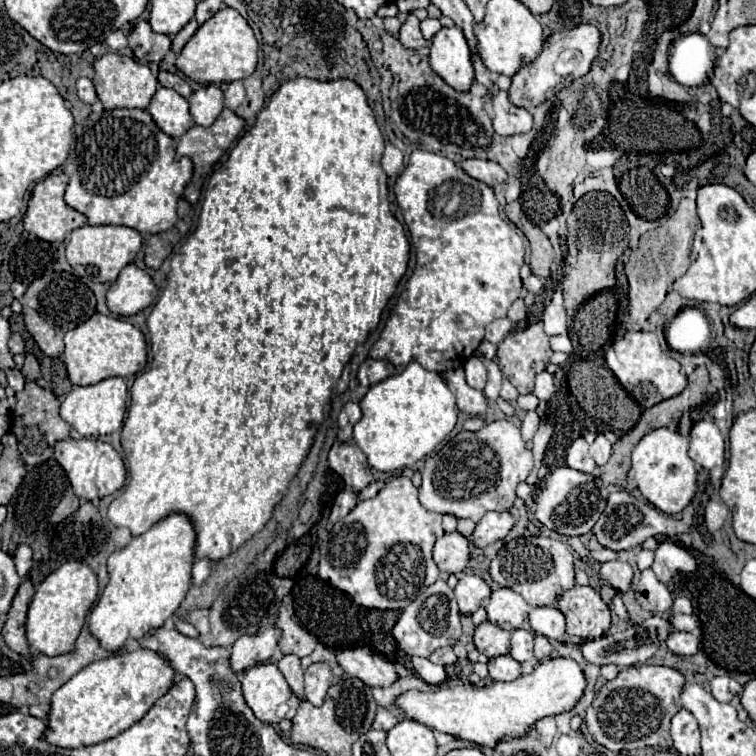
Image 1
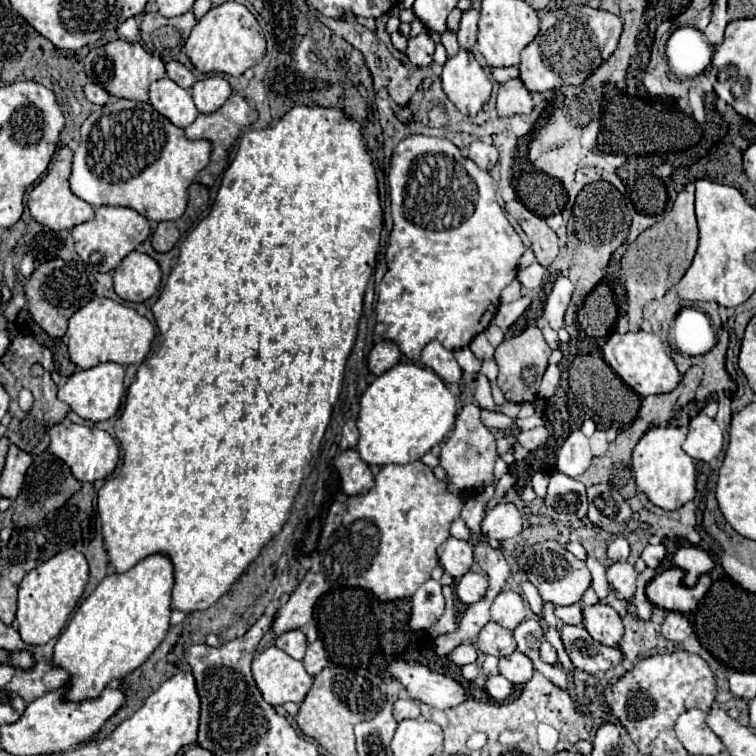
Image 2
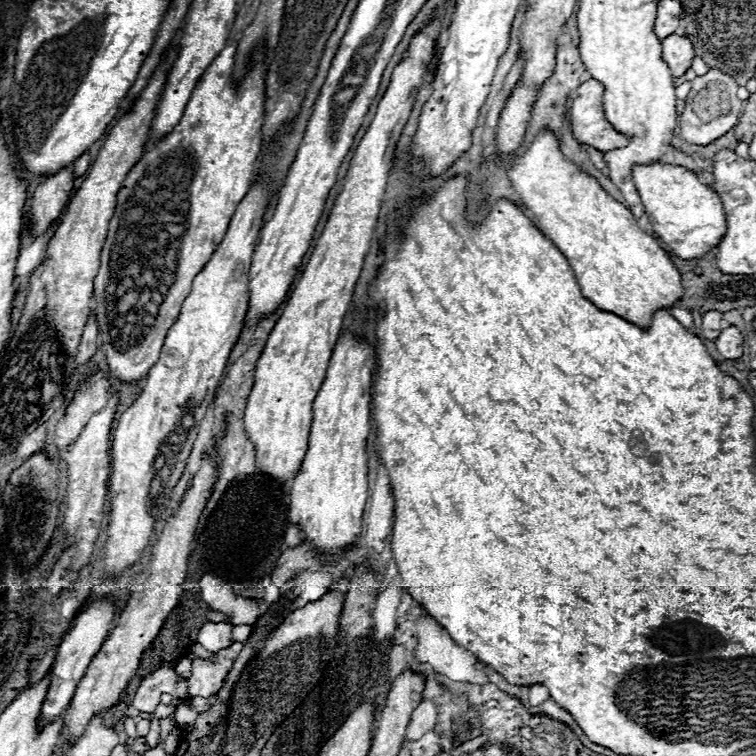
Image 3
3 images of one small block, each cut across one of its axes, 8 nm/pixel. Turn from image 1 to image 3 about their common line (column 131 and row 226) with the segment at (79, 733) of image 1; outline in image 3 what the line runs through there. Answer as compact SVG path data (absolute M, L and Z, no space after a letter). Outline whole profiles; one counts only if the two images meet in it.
M656 162L652 166L634 166L632 176L656 238L660 238L672 254L678 258L702 258L724 238L726 216L722 200L712 188L704 186L694 172Z

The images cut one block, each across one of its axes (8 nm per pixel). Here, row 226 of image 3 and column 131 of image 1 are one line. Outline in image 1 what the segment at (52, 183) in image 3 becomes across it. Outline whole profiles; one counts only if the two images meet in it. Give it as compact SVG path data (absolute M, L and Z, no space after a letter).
M140 20L128 38L130 38L130 48L132 48L134 56L142 64L150 64L154 60L160 62L172 48L172 38L166 34L154 32L150 28L150 22L146 22L146 20Z

